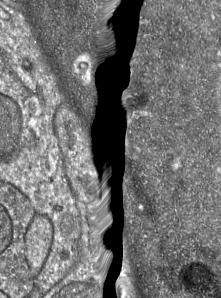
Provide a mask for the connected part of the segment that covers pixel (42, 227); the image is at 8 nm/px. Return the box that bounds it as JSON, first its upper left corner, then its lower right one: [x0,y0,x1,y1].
[25,214,53,277]

